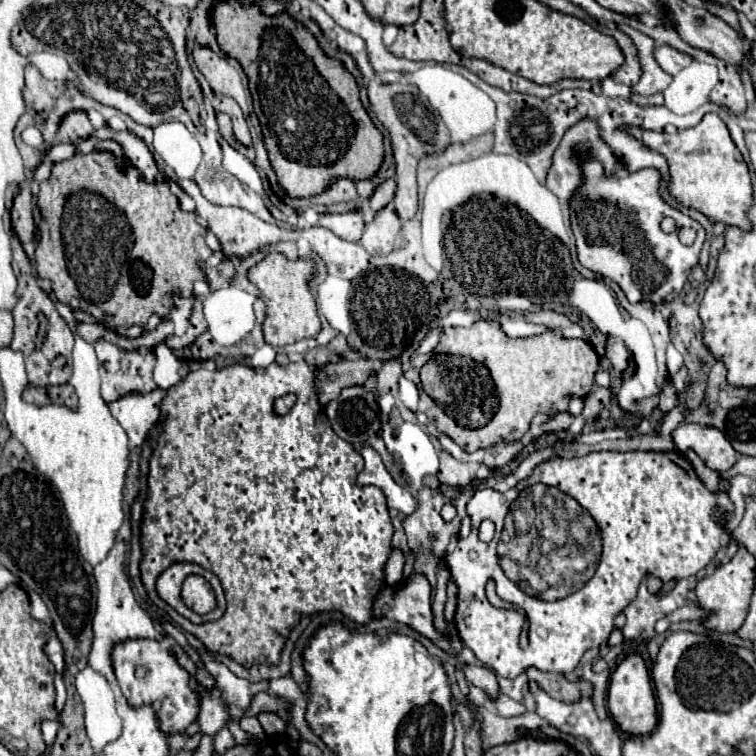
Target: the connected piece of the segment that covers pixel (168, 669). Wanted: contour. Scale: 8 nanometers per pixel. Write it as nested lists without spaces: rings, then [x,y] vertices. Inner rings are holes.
[[[134,639],[126,641],[122,645],[116,645],[112,651],[114,659],[114,673],[118,679],[118,685],[128,699],[130,705],[144,705],[154,703],[158,707],[160,717],[160,729],[164,733],[184,733],[190,723],[198,717],[198,695],[188,687],[188,673],[174,661],[174,657],[168,651],[162,651],[158,641],[152,639]],[[136,669],[148,669],[144,677],[136,677]]]

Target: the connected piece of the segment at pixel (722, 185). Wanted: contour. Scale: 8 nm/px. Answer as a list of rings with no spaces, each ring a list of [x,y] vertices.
[[[706,113],[696,127],[676,131],[674,135],[644,131],[640,127],[626,127],[626,131],[642,141],[648,149],[658,151],[668,161],[670,195],[684,207],[692,207],[704,213],[710,221],[724,225],[736,225],[740,229],[752,229],[746,213],[752,207],[752,185],[748,167],[730,139],[728,127],[716,113]]]

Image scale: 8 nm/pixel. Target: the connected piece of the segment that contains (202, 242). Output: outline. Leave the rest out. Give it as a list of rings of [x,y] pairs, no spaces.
[[[76,151],[72,159],[56,163],[50,179],[40,185],[38,207],[44,219],[42,223],[44,227],[38,227],[40,239],[36,243],[38,277],[50,279],[52,291],[56,293],[58,301],[64,305],[70,305],[74,311],[86,311],[98,321],[116,319],[116,329],[132,327],[132,325],[144,327],[150,315],[158,315],[162,319],[170,315],[174,303],[166,307],[164,305],[166,295],[170,301],[174,295],[192,297],[194,281],[204,279],[204,273],[200,271],[198,263],[206,261],[212,255],[212,249],[206,245],[206,227],[196,223],[194,213],[186,213],[178,207],[178,197],[172,195],[168,183],[146,183],[140,177],[140,171],[132,167],[128,159],[124,165],[124,159],[116,159],[114,155],[108,155],[108,153],[94,151],[94,153],[82,155]]]

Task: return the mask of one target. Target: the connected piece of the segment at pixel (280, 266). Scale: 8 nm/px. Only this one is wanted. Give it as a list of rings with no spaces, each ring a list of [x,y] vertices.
[[[268,253],[262,263],[250,269],[248,279],[258,285],[264,295],[264,303],[268,307],[264,321],[264,337],[270,345],[288,345],[298,339],[314,337],[320,331],[320,319],[316,313],[316,301],[308,291],[308,279],[314,273],[314,265],[310,261],[288,261],[280,253]]]

